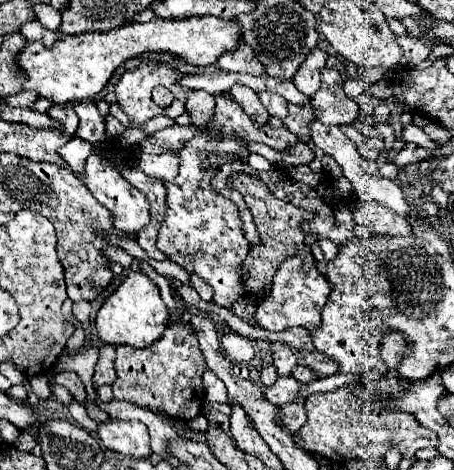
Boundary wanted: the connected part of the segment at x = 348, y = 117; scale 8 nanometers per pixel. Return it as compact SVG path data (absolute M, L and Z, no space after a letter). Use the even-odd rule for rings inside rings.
M325 67L321 71L321 87L311 97L311 107L317 121L325 125L345 125L353 123L357 117L357 103L343 93L341 73Z

